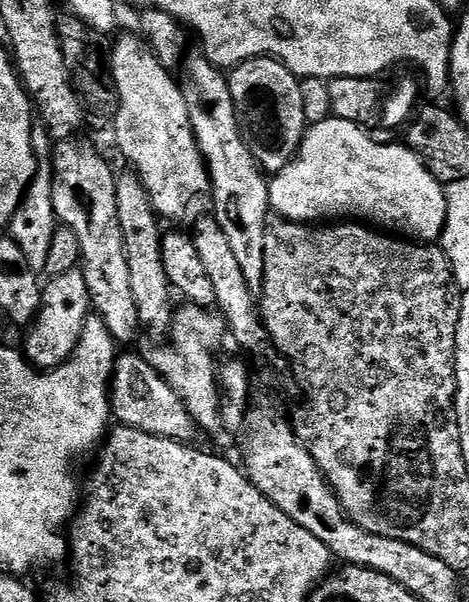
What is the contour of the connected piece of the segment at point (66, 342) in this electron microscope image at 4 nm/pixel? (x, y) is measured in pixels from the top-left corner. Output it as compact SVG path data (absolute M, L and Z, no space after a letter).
M78 268L68 274L49 277L42 289L42 305L38 319L29 329L24 355L33 367L39 370L53 370L66 363L82 343L82 335L92 315L90 291L84 274Z

